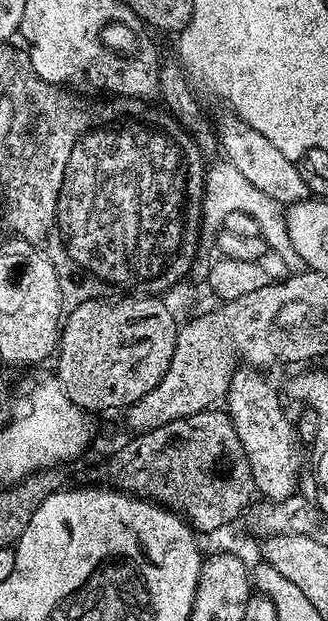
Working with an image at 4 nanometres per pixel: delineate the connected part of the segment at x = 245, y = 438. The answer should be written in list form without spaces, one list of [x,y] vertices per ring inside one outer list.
[[[243,365],[236,369],[226,387],[224,406],[236,428],[236,436],[240,436],[240,444],[244,444],[255,491],[269,501],[283,502],[299,489],[298,473],[302,470],[304,446],[299,442],[295,423],[286,415],[273,384],[266,382],[262,374],[265,373],[253,366]]]

